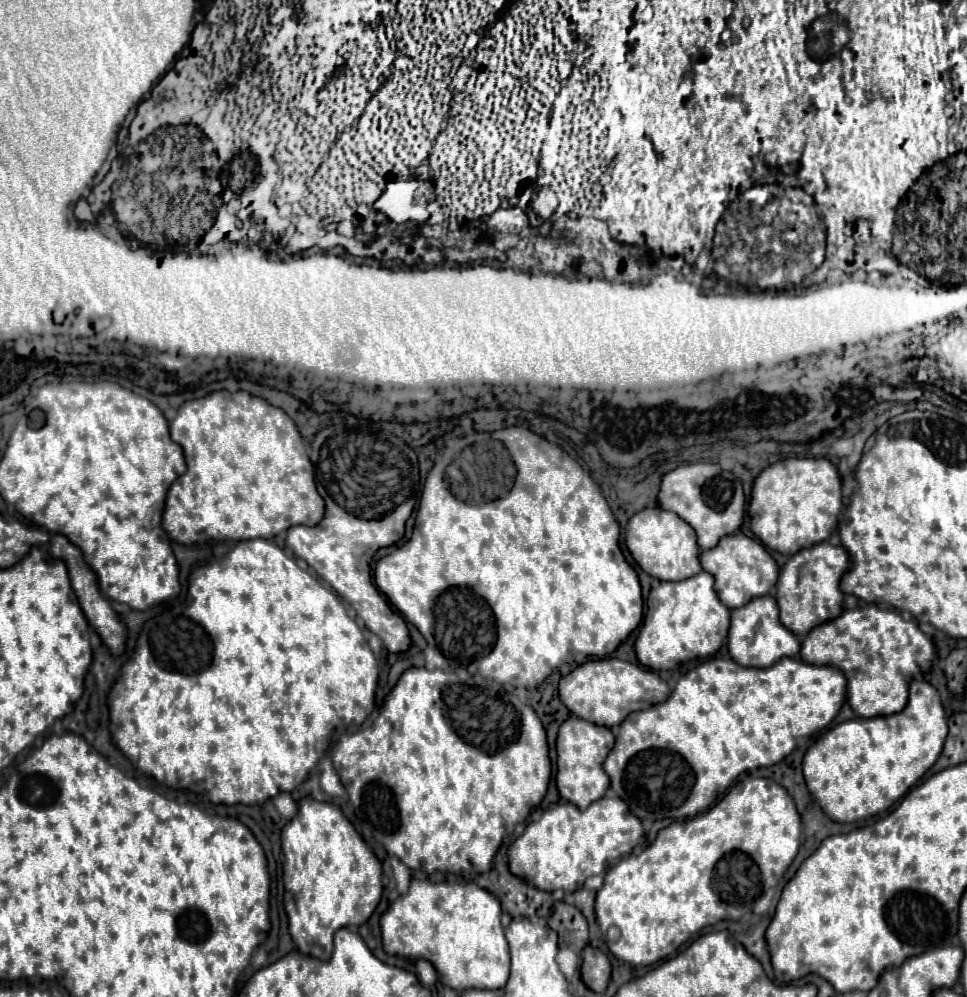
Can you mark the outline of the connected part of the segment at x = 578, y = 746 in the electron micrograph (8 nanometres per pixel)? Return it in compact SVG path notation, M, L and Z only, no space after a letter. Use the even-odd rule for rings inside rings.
M571 715L559 729L557 737L557 789L565 801L573 801L579 809L603 797L609 789L609 777L603 771L603 761L613 749L615 737L607 727Z

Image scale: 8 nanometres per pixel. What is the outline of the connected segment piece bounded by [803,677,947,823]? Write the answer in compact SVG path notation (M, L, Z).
M921 677L913 679L909 689L909 703L901 713L889 717L853 719L839 723L827 733L823 733L809 747L803 759L803 775L807 789L815 795L825 815L839 823L855 823L859 819L869 819L873 815L885 813L901 797L905 797L905 793L925 775L925 771L933 767L933 763L943 751L945 737L947 737L947 719L937 689L927 681L921 681Z

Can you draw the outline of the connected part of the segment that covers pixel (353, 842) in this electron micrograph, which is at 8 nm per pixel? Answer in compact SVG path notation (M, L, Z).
M305 797L299 805L299 813L293 821L289 821L281 833L281 845L285 855L283 867L283 883L285 883L285 909L289 915L289 933L297 945L297 949L305 955L317 957L321 961L329 961L333 955L333 937L339 929L351 925L363 925L369 921L373 911L377 909L383 883L381 883L381 863L373 855L373 851L365 845L361 835L349 823L349 819L341 813L339 807L331 803L319 803L311 797Z

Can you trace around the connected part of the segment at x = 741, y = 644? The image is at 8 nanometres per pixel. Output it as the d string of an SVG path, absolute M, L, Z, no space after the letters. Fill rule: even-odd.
M773 595L757 597L743 605L741 609L733 609L731 613L731 629L729 629L729 653L733 661L739 665L773 665L773 661L781 661L781 657L797 657L801 651L801 641L789 629L785 629L779 621L779 609Z

